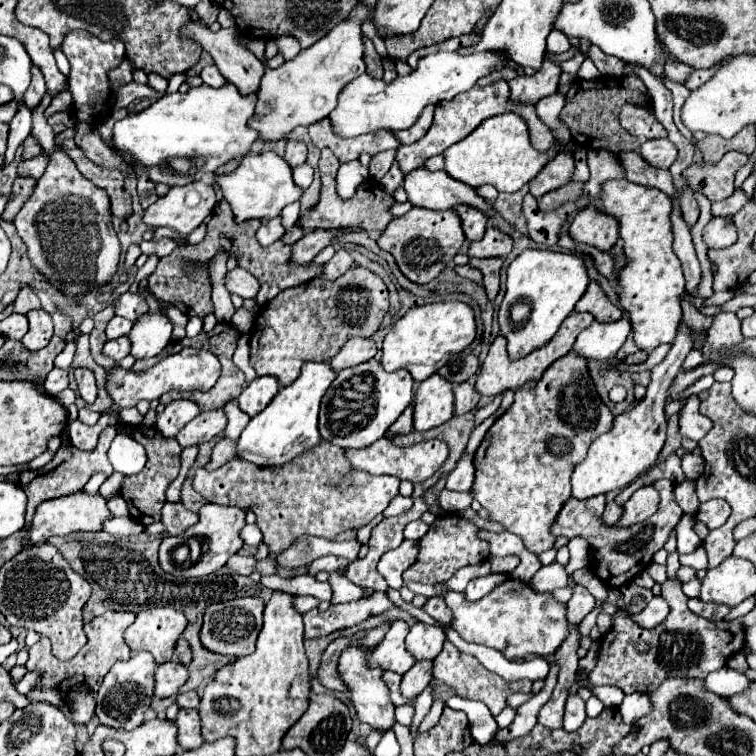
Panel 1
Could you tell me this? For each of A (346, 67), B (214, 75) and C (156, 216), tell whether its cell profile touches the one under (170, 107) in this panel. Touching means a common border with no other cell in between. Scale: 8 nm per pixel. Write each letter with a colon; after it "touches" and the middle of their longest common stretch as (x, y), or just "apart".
A: touches (252, 116)
B: touches (214, 87)
C: touches (187, 183)

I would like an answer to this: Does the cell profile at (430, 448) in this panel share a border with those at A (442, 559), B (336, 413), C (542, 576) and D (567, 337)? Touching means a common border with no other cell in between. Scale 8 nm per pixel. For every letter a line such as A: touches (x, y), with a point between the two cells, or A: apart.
A: apart
B: touches (366, 446)
C: apart
D: apart

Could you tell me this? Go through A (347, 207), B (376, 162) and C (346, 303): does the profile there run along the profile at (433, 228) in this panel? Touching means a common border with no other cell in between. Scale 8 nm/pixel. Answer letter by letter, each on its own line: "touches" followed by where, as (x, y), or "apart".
A: touches (387, 223)
B: apart
C: apart

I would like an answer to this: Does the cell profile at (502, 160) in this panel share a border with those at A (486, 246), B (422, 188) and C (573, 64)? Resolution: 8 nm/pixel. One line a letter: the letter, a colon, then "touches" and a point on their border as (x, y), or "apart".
A: apart
B: touches (457, 179)
C: apart

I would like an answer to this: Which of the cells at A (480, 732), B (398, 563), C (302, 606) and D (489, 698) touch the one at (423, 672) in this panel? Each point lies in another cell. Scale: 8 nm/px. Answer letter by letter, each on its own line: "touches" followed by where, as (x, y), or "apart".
A: apart
B: apart
C: apart
D: touches (431, 669)

